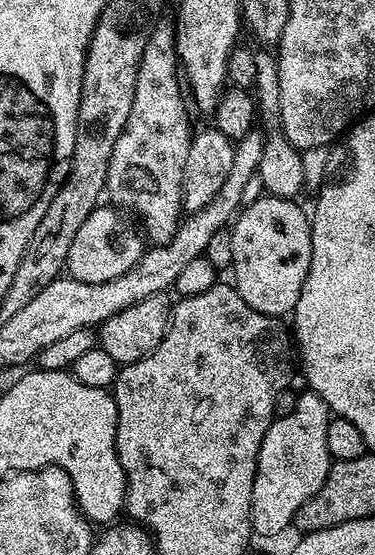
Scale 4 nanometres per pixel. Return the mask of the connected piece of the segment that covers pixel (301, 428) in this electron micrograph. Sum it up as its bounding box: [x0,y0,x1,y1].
[251,391,331,537]

